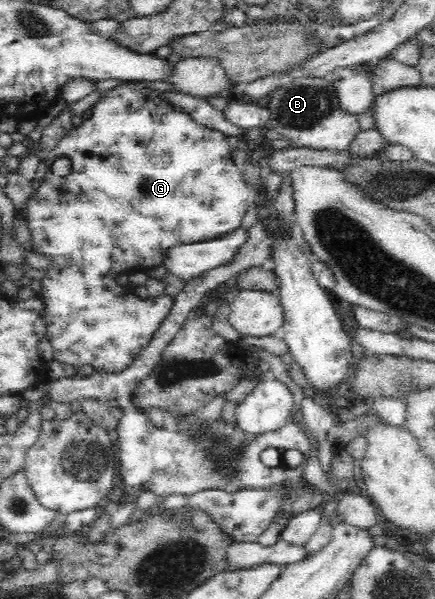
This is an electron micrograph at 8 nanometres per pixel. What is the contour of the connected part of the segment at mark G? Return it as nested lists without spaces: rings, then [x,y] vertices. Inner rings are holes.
[[[130,82],[120,84],[117,88],[106,91],[85,114],[83,122],[73,127],[64,138],[61,138],[48,154],[47,168],[42,183],[27,198],[25,207],[16,211],[16,218],[23,217],[25,228],[29,230],[31,250],[36,254],[50,258],[50,267],[45,269],[40,279],[42,281],[41,293],[37,296],[42,300],[44,312],[43,320],[47,323],[47,340],[53,349],[53,356],[59,363],[66,363],[72,368],[82,369],[83,366],[95,368],[94,374],[112,375],[122,373],[145,350],[162,326],[168,314],[172,311],[174,298],[167,295],[149,297],[140,300],[132,291],[123,290],[116,282],[118,275],[135,271],[144,271],[146,268],[164,266],[168,250],[180,244],[208,241],[225,235],[228,231],[236,230],[241,226],[241,220],[248,210],[248,202],[253,199],[253,193],[240,174],[232,154],[233,148],[228,144],[226,135],[219,130],[206,127],[196,122],[184,109],[176,107],[170,99],[164,99],[163,94],[152,90],[146,84]],[[59,157],[70,160],[70,171],[65,176],[56,176],[50,170],[51,162]]]

